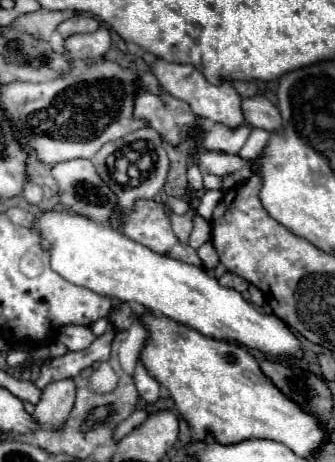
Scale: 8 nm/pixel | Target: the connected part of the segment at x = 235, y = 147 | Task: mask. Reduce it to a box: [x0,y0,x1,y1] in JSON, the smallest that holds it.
[202,122,250,154]

